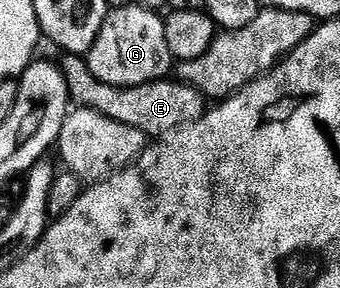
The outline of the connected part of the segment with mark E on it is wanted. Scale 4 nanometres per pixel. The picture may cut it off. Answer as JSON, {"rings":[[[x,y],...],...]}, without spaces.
{"rings":[[[67,55],[62,59],[64,61],[61,61],[61,68],[67,84],[67,96],[78,108],[92,109],[109,119],[117,119],[117,123],[133,127],[149,139],[162,139],[170,133],[197,123],[197,119],[201,119],[209,108],[208,98],[195,86],[178,79],[150,81],[132,89],[122,89],[116,85],[101,83],[101,79],[93,75],[82,56]]]}

